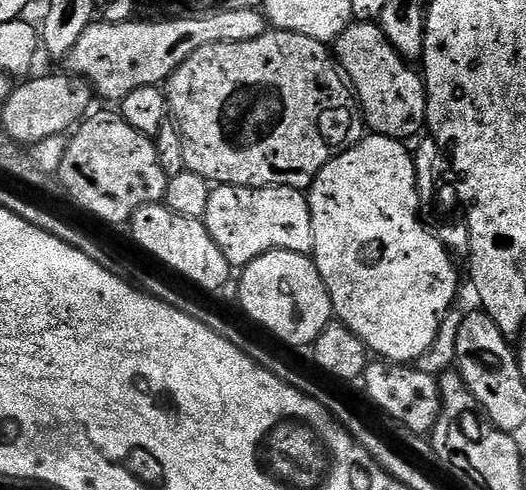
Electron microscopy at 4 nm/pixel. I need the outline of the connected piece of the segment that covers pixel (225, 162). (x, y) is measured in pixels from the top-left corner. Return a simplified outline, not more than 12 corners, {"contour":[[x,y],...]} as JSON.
{"contour":[[265,30],[166,81],[189,171],[311,187],[365,138],[333,52]]}

